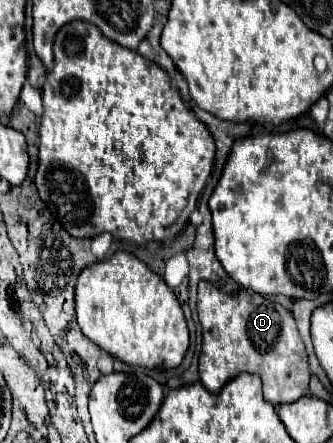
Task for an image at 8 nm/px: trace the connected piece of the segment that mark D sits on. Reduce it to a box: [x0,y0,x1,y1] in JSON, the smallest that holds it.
[198,281,310,405]

